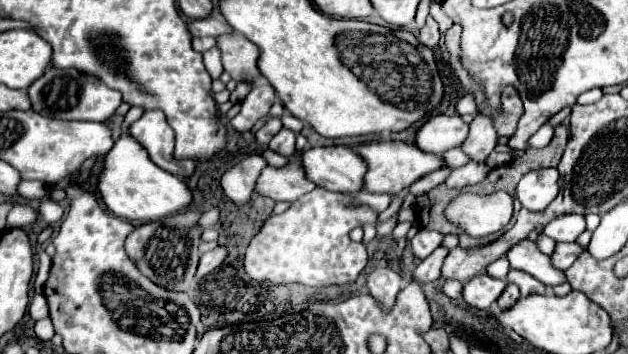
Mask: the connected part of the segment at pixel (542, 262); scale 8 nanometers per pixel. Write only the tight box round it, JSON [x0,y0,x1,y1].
[505,240,566,286]

